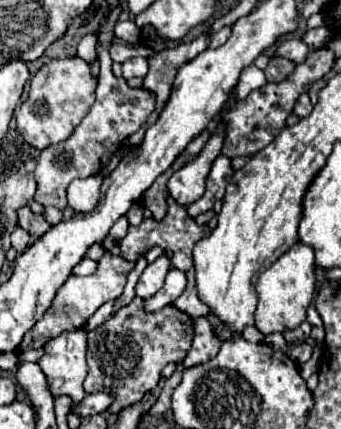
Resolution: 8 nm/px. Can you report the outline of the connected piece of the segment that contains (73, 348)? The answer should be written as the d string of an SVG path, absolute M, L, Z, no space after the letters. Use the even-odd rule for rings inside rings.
M74 329L74 331L66 331L58 337L54 337L50 343L44 345L46 355L38 361L38 365L42 367L42 371L48 377L48 387L50 393L54 397L58 395L70 395L74 403L78 403L80 399L84 399L84 379L88 373L88 365L86 365L86 333L82 329Z

